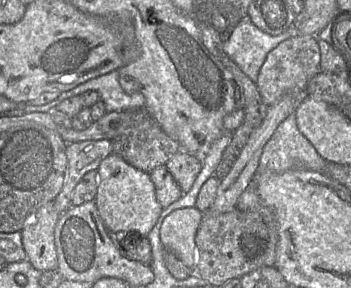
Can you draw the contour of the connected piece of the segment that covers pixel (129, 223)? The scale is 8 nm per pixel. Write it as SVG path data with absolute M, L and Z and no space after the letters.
M115 153L101 161L97 172L98 188L95 203L107 231L137 231L147 237L163 210L156 199L155 186L150 174L134 168Z

